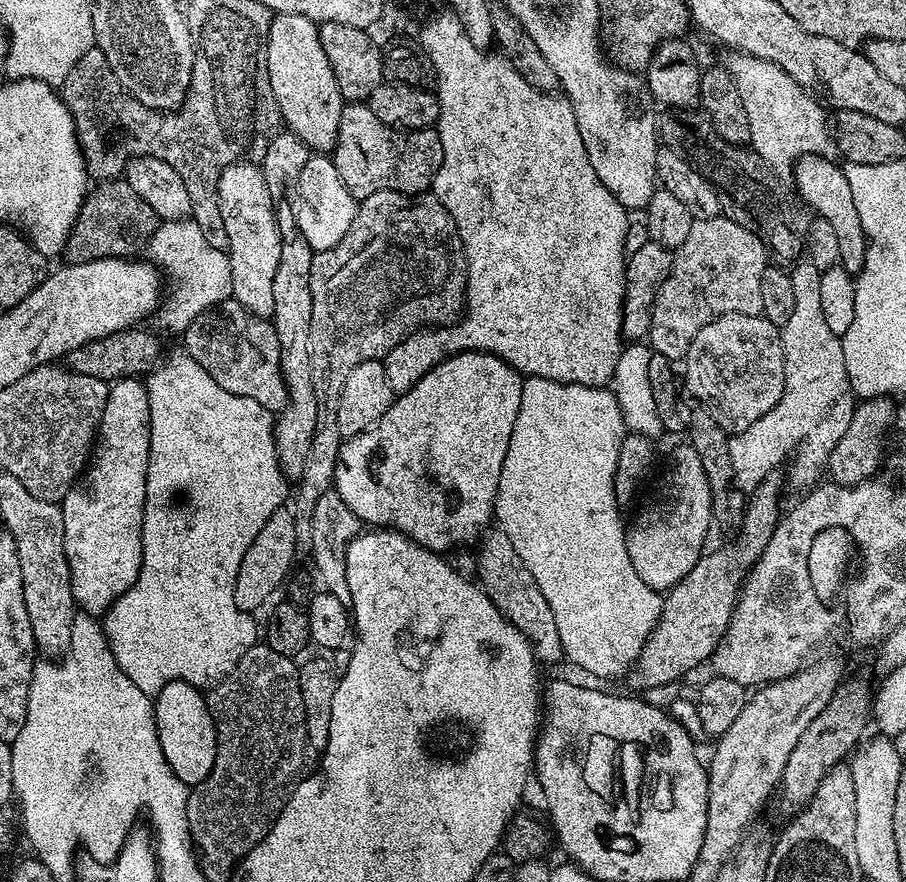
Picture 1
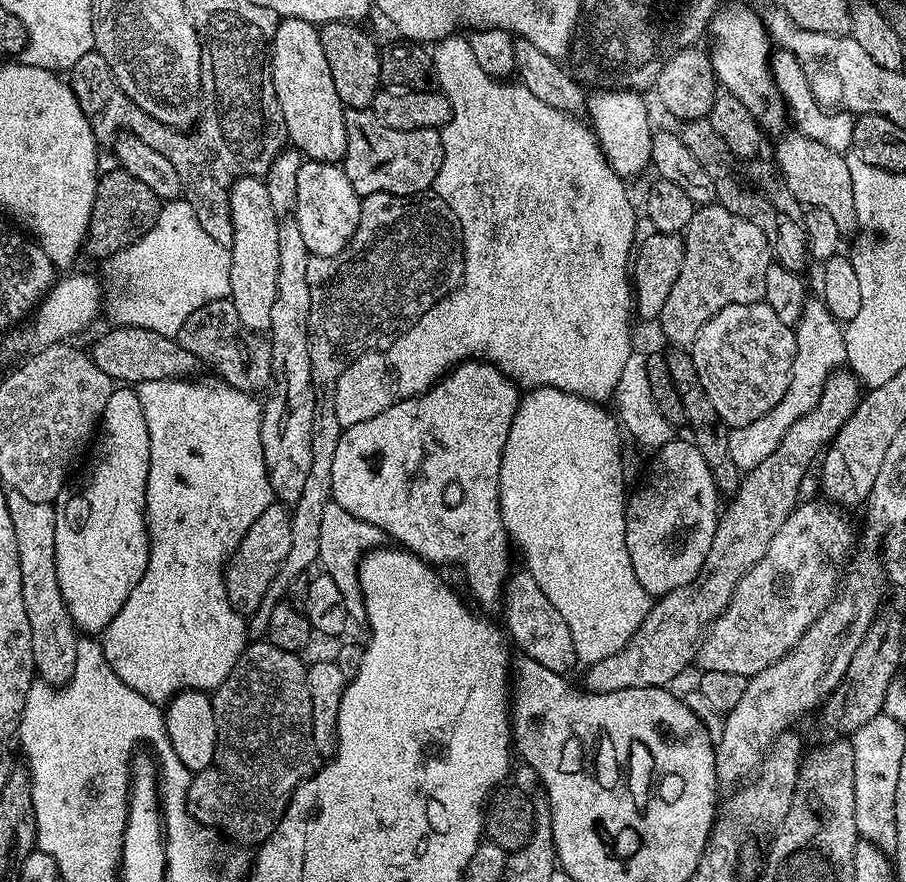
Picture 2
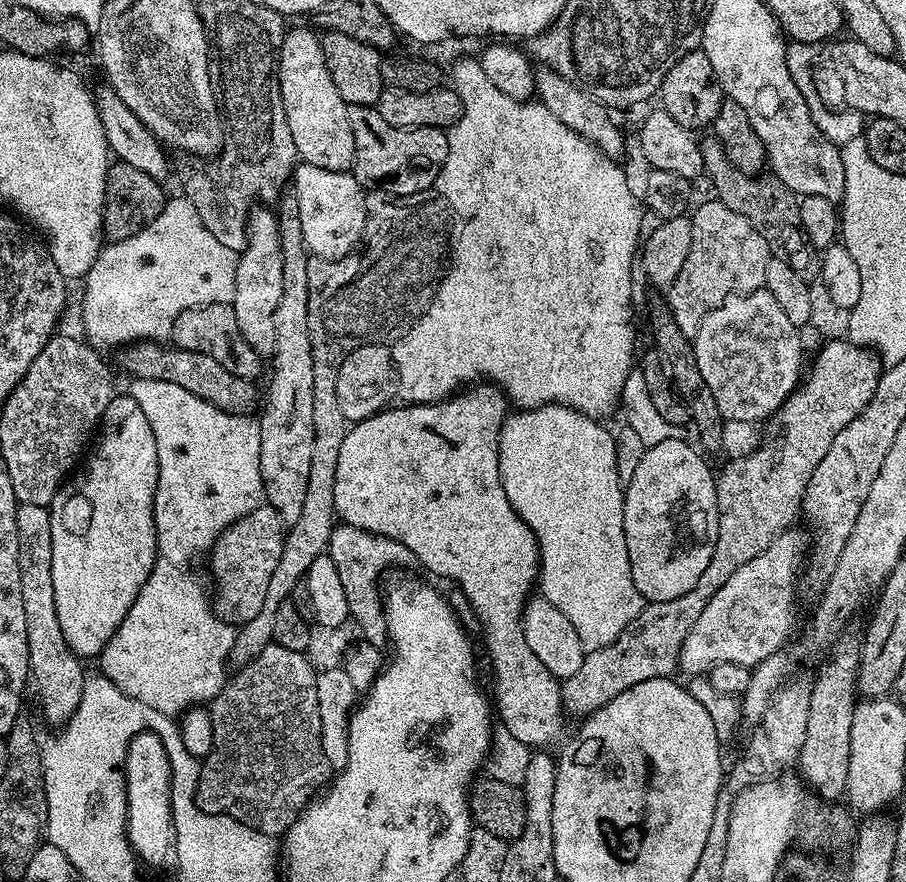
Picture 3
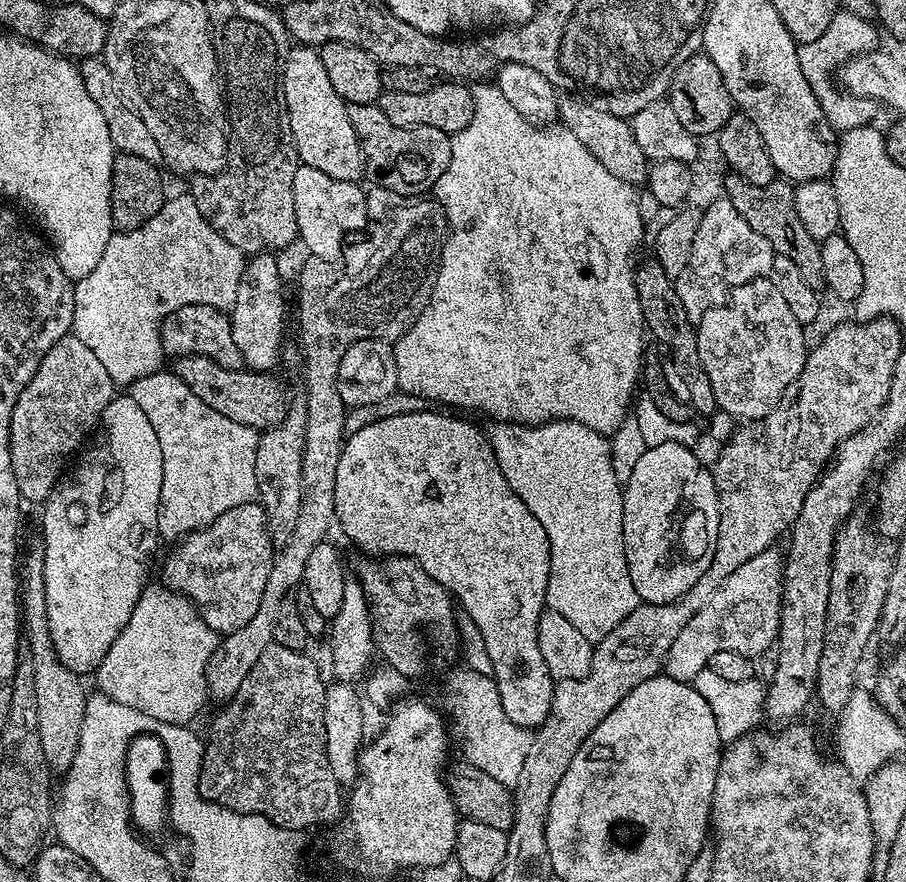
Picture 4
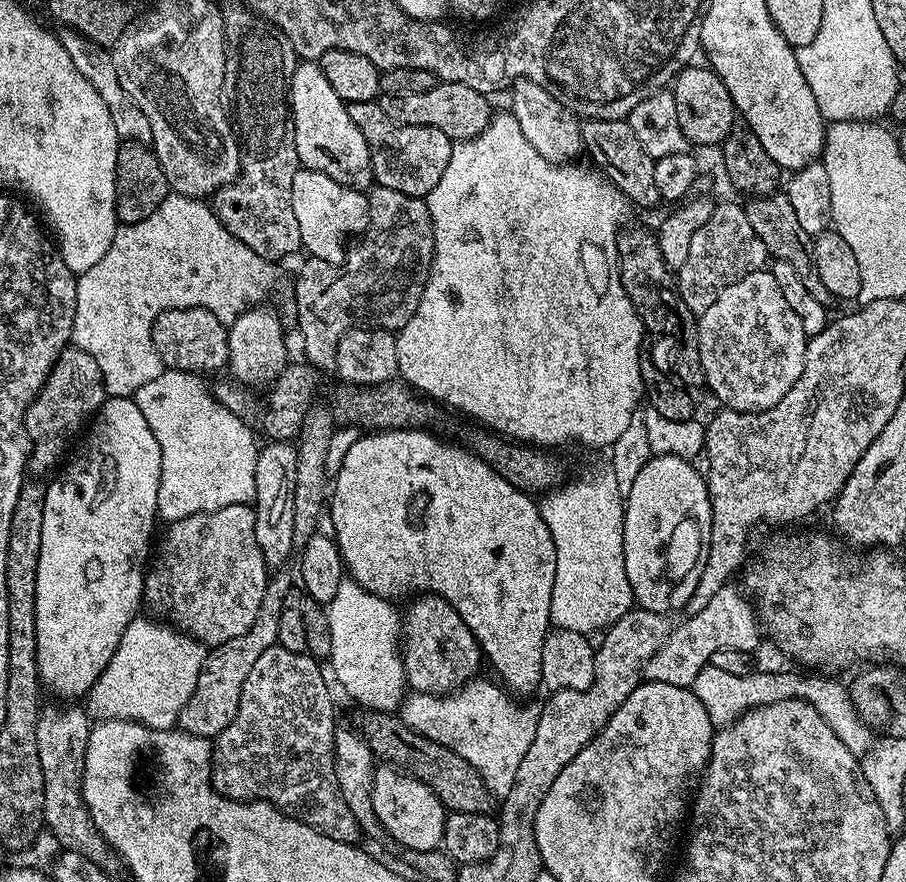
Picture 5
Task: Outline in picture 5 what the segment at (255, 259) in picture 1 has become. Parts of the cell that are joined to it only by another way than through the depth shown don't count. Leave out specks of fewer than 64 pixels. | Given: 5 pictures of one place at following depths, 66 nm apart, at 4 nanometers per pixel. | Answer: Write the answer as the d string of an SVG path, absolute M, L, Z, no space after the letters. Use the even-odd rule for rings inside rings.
M249 306L228 329L228 355L227 371L231 379L245 385L256 384L271 385L280 379L280 371L288 367L288 344L284 341L284 324L280 316L268 306Z

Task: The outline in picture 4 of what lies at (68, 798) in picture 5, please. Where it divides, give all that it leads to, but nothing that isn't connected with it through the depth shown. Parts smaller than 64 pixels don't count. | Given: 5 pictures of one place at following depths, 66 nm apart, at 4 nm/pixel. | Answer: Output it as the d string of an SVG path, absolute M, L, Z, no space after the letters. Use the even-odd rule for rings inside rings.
M36 534L28 540L28 557L23 557L20 572L22 583L22 630L26 635L26 650L34 662L34 691L38 697L38 735L42 738L42 750L46 754L46 762L53 773L63 774L74 762L74 754L78 748L78 738L82 730L82 718L86 714L89 693L84 692L84 684L77 673L70 671L58 658L54 650L54 642L50 638L50 626L46 622L46 574L44 573L44 537Z

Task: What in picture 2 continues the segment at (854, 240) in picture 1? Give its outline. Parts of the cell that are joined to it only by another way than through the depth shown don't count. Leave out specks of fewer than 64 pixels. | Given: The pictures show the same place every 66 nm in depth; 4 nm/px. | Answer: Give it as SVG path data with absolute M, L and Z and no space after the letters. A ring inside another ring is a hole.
M795 134L795 136L784 136L777 142L776 160L778 171L784 178L784 185L801 205L826 210L826 214L834 218L834 223L841 234L857 231L854 182L850 182L848 162L841 153L828 149L808 136Z

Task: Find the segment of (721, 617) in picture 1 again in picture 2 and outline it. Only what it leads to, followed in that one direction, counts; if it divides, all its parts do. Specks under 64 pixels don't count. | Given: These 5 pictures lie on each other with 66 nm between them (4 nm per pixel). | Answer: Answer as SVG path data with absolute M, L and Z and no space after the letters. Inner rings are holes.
M837 370L825 383L824 392L816 406L805 416L798 418L781 439L777 449L764 462L758 463L753 469L743 473L740 488L735 496L727 501L728 513L721 515L716 521L714 542L710 542L710 554L706 554L706 562L702 562L702 570L697 572L694 579L678 590L670 590L670 594L659 597L646 614L646 618L638 626L638 630L630 638L630 642L618 654L610 658L602 658L596 664L587 665L583 687L590 692L617 692L627 688L658 688L671 685L675 676L680 676L696 659L696 649L708 625L723 614L724 608L730 601L738 582L756 565L758 558L766 554L766 546L778 534L782 522L790 518L801 499L800 487L804 484L804 475L812 463L817 463L818 457L825 451L827 445L842 430L842 426L854 414L860 403L862 385L851 371Z

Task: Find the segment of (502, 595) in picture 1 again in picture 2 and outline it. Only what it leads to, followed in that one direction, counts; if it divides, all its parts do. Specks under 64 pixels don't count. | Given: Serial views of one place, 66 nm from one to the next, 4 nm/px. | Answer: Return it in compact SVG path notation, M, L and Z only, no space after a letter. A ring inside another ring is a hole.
M526 570L513 571L504 586L502 609L504 608L503 625L511 643L521 649L523 655L534 658L546 670L554 670L561 674L571 673L572 667L577 667L574 638L570 638L570 626L566 626L566 618L554 610L550 598L542 594L542 586L534 582L534 578ZM508 626L508 628L507 628Z

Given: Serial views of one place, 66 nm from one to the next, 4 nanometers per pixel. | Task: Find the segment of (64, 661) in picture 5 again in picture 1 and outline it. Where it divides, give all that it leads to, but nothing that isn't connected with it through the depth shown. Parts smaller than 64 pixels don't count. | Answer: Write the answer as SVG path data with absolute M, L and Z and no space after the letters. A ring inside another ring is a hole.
M140 378L117 380L108 389L106 408L95 437L90 463L60 504L72 596L85 613L107 612L108 607L122 594L126 594L126 590L130 590L138 578L138 570L142 568L142 522L149 454L150 402L145 381Z

